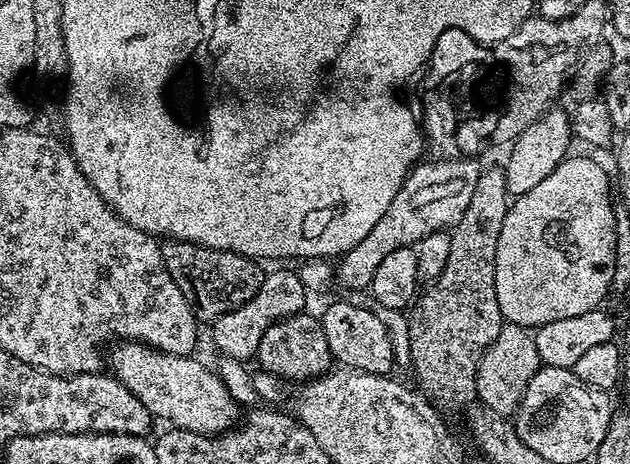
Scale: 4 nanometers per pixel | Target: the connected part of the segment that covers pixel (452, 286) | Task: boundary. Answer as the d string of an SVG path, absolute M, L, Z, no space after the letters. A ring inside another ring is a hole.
M485 167L478 178L478 184L474 186L474 195L470 197L470 206L466 206L466 214L462 214L462 218L458 218L458 222L450 229L450 254L446 258L442 274L438 274L438 278L425 287L428 288L425 292L423 289L417 295L407 313L412 359L410 371L416 375L416 380L420 383L419 391L437 409L467 409L476 400L476 371L480 365L480 357L492 345L494 338L498 338L501 328L506 323L498 306L494 266L498 234L502 234L502 222L508 213L509 203L510 193L506 186L503 167Z

